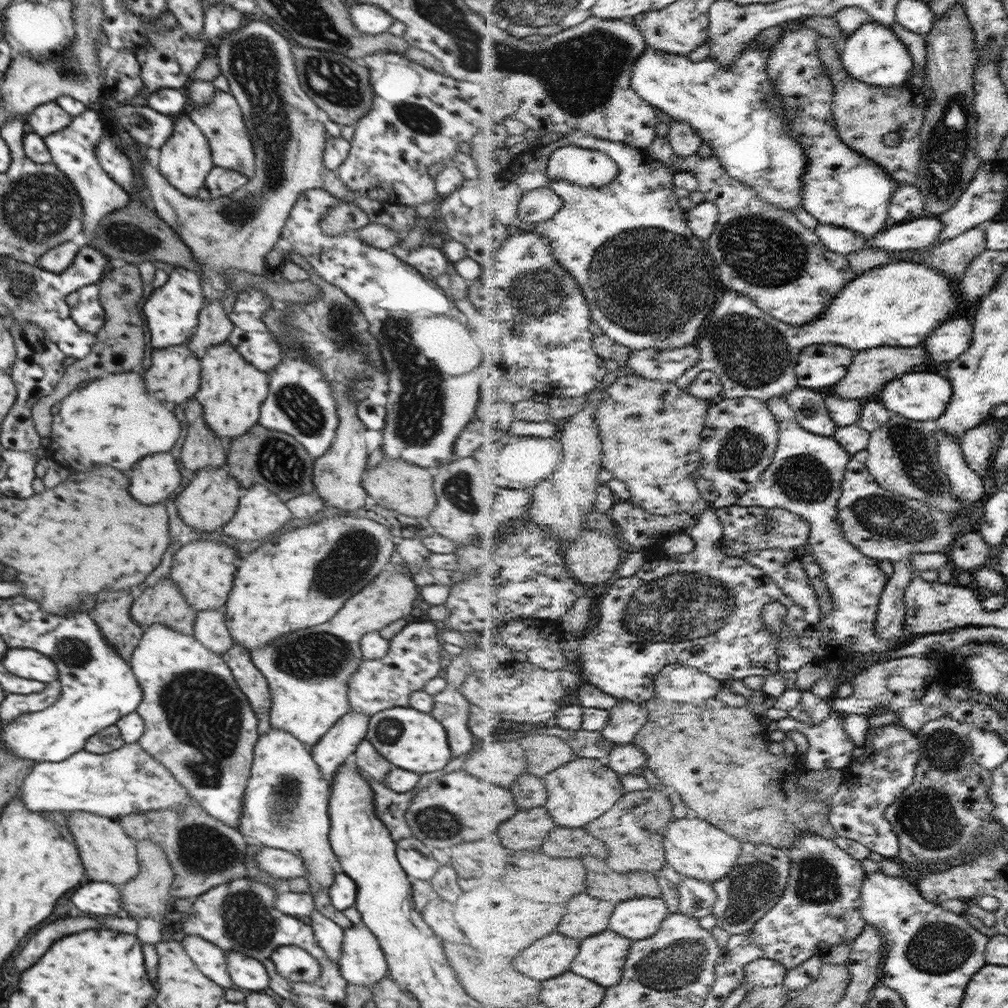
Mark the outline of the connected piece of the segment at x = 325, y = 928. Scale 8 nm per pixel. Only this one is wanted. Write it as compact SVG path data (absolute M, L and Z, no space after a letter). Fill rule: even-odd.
M316 910L308 917L312 919L310 926L314 930L317 944L323 948L326 956L333 964L339 965L339 958L342 956L344 930Z

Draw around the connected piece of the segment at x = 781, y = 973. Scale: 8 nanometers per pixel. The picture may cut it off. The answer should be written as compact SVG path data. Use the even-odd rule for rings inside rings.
M759 958L746 966L744 986L766 988L766 986L784 985L789 971L784 964L777 961Z

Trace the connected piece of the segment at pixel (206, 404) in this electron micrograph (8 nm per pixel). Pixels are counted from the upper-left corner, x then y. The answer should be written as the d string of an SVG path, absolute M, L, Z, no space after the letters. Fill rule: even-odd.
M227 341L210 346L200 364L200 389L193 398L204 408L203 418L208 429L227 445L231 439L246 435L258 424L261 404L269 393L269 375L246 362Z

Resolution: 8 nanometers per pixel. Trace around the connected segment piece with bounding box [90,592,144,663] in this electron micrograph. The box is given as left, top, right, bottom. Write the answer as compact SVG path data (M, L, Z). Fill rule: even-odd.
M104 592L104 600L90 610L106 642L128 663L144 631L130 616L133 600L128 592Z

